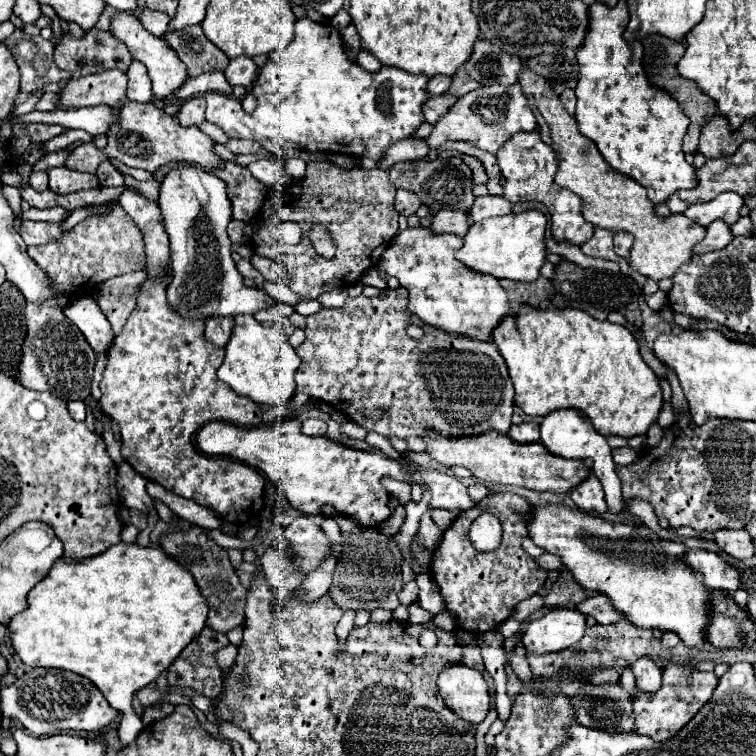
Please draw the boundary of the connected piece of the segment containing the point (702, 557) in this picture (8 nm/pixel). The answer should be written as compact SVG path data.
M688 550L684 562L704 576L704 584L710 590L736 592L742 588L740 572L732 568L722 556L706 550Z

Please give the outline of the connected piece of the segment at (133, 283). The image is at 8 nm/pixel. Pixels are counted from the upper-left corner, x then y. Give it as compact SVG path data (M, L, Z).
M140 270L140 272L108 278L94 292L94 300L98 302L100 310L108 318L108 322L112 324L114 334L118 334L122 330L122 326L126 324L126 318L128 318L128 314L132 312L132 308L136 304L134 302L136 288L144 280L146 280L146 272Z

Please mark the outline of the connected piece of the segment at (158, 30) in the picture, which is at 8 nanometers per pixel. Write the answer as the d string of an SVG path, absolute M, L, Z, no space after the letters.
M134 10L134 16L138 16L138 20L144 24L144 28L148 28L148 32L152 32L154 36L160 36L162 32L166 32L166 26L170 22L170 16L166 12L156 12L156 10Z

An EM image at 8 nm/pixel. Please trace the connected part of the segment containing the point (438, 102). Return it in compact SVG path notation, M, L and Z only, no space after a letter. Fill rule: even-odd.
M442 94L442 96L432 96L424 102L424 120L428 124L436 124L440 116L444 116L444 112L448 112L448 108L456 102L456 96L450 94Z

